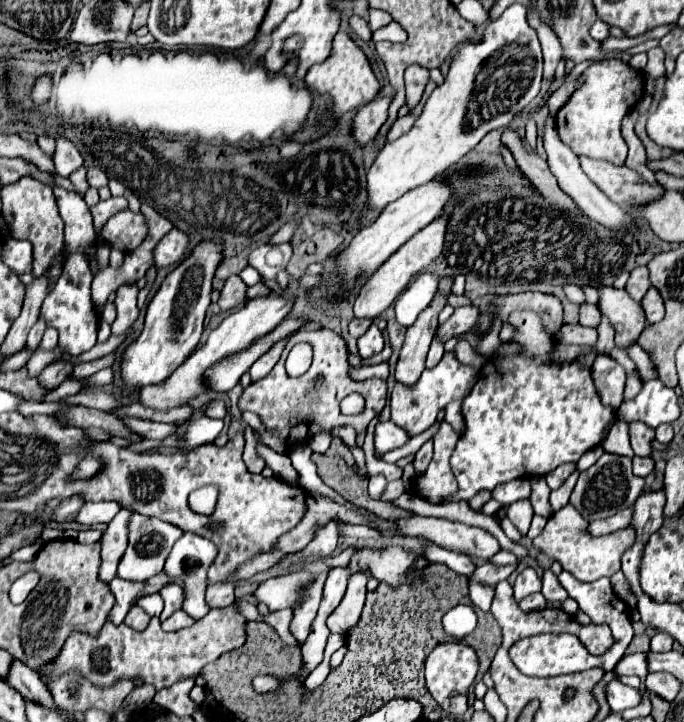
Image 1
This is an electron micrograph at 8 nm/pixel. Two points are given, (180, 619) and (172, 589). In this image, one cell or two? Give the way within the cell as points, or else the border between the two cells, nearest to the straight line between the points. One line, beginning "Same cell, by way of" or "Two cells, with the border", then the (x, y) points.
Two cells, with the border (162, 623), (165, 620), (167, 620), (167, 618), (170, 618), (175, 612), (177, 612), (177, 610), (182, 609)

